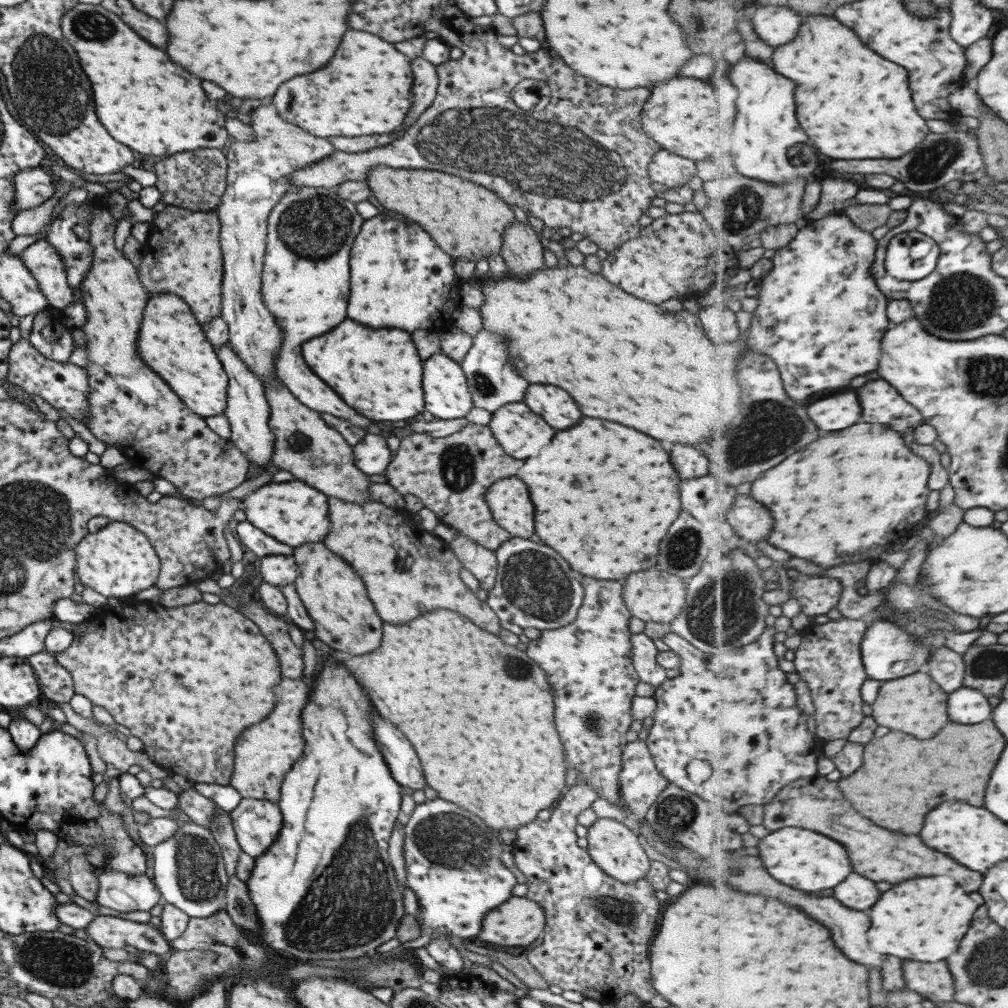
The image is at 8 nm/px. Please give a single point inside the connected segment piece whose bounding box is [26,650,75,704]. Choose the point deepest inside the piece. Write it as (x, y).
(56, 684)

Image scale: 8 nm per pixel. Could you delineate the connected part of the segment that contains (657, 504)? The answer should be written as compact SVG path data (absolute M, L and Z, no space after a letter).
M582 418L576 426L556 432L556 450L548 454L550 458L544 462L556 466L546 468L546 474L540 476L554 482L554 486L536 488L536 474L516 474L524 484L528 484L530 498L536 508L536 534L575 571L596 580L618 580L654 566L658 558L658 544L680 512L680 478L660 442L636 432L634 428L626 428L624 424Z

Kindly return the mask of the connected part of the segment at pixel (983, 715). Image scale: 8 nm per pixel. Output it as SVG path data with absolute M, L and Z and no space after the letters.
M960 687L952 694L952 720L960 724L980 724L993 718L995 708L980 689Z

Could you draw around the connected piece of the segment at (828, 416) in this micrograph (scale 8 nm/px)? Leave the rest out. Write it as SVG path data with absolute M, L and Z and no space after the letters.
M846 392L832 398L824 398L809 406L812 418L820 424L822 430L846 430L854 424L860 424L864 412L858 394Z

